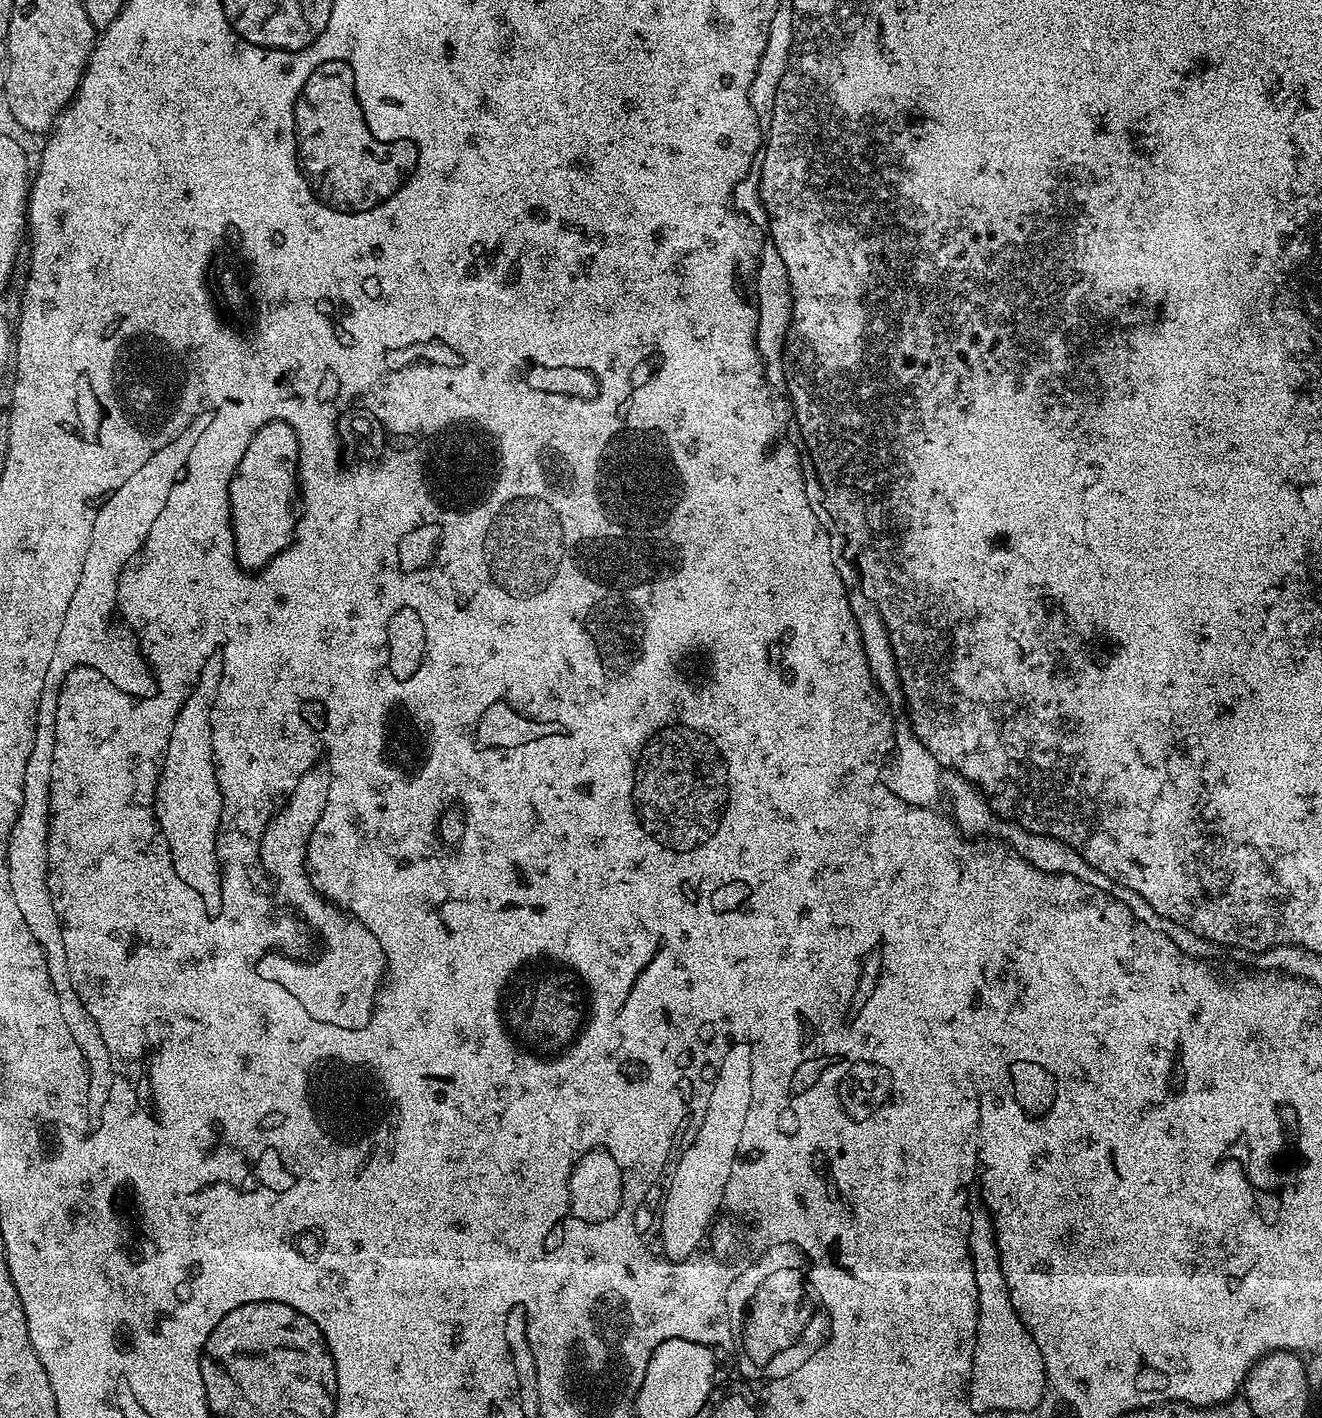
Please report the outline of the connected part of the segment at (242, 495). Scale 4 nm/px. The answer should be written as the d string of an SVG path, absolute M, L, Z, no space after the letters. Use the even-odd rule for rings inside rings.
M242 460L230 482L230 514L236 560L245 570L259 570L268 565L264 552L272 540L272 516L284 516L284 500L298 492L298 468L268 468L268 460Z

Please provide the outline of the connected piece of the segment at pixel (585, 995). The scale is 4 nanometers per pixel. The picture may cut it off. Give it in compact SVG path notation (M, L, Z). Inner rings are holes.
M540 956L540 960L528 960L512 972L512 1004L508 1004L508 1008L516 1012L516 1020L528 1016L528 1024L516 1024L520 1044L532 1048L540 1060L556 1060L556 1056L564 1056L564 1052L574 1050L576 1043L588 1039L592 1024L592 988L588 988L588 980L584 980L576 968Z

